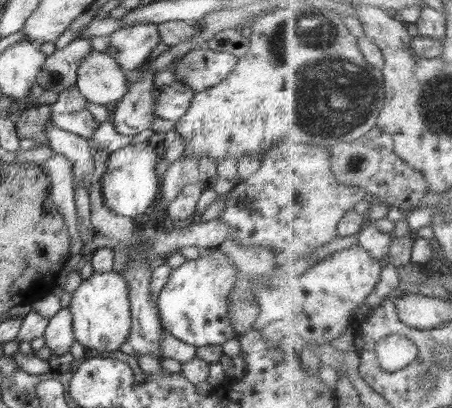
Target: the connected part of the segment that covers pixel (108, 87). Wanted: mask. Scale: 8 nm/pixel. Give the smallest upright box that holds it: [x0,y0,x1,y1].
[76,50,128,110]

